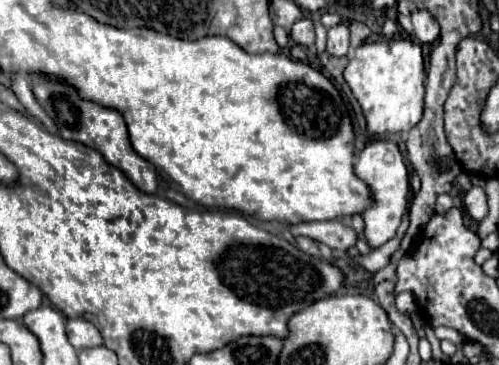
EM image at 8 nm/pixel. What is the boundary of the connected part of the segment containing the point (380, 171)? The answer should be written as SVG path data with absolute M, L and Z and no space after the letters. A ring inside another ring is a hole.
M371 141L359 155L359 161L355 165L355 175L367 183L369 191L371 191L371 199L373 205L369 205L369 209L363 211L363 221L365 221L365 241L371 249L377 249L381 245L385 245L391 237L395 237L395 231L401 223L401 217L407 209L407 195L409 195L409 173L403 161L403 155L399 151L399 147L393 141Z

